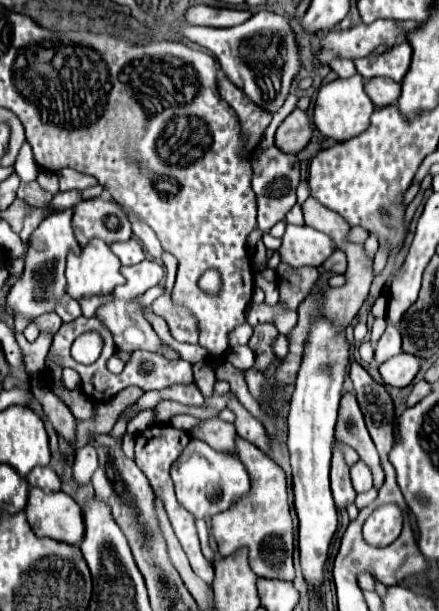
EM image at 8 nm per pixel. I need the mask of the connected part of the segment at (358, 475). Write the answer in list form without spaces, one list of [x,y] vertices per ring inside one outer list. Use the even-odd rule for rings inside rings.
[[[362,460],[350,468],[350,478],[356,492],[366,492],[372,488],[372,472]]]

